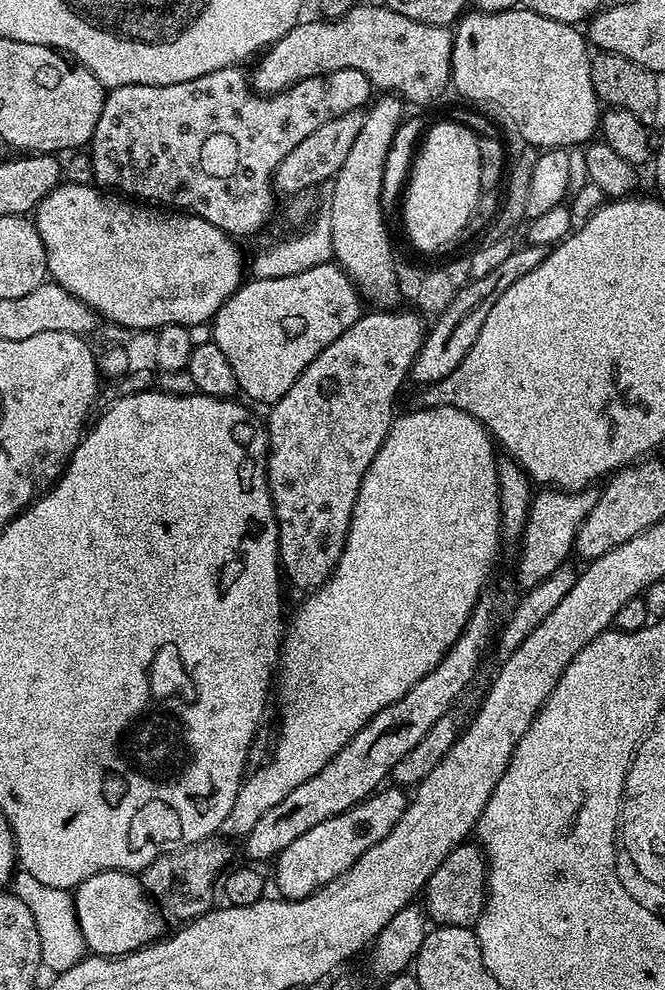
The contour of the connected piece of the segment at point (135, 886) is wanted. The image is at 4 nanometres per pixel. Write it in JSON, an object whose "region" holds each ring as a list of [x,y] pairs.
{"region":[[[118,870],[99,872],[79,884],[73,891],[73,900],[79,929],[82,930],[84,947],[93,956],[125,956],[128,952],[137,952],[148,944],[155,944],[165,935],[165,919],[162,917],[159,907],[144,891],[139,875],[131,872],[119,872]]]}

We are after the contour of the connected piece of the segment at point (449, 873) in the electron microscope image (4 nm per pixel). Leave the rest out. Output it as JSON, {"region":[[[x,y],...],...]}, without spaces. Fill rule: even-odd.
{"region":[[[476,842],[460,844],[430,874],[428,883],[424,885],[422,903],[425,913],[433,925],[458,926],[472,928],[480,919],[484,909],[484,901],[488,890],[488,862]]]}

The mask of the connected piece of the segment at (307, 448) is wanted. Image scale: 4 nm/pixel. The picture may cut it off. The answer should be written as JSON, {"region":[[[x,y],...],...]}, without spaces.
{"region":[[[365,311],[346,334],[334,338],[334,342],[298,374],[294,386],[286,390],[284,397],[271,405],[268,420],[266,416],[268,489],[276,525],[280,528],[280,566],[287,583],[289,580],[303,590],[319,590],[338,566],[362,478],[390,430],[396,391],[409,379],[412,363],[426,335],[426,324],[419,311],[372,311],[376,312]]]}

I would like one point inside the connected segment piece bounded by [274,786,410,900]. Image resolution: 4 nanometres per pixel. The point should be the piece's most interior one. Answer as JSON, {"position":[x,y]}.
{"position":[329,849]}

